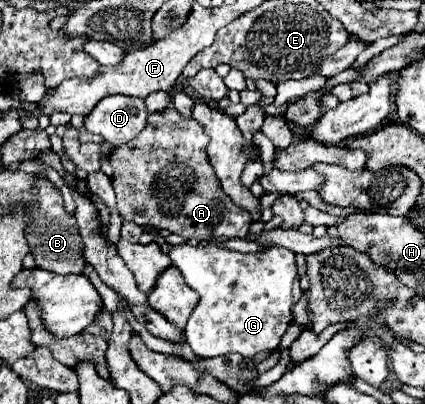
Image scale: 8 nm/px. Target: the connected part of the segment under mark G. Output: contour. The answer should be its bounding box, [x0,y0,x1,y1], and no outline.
[169,246,297,358]

